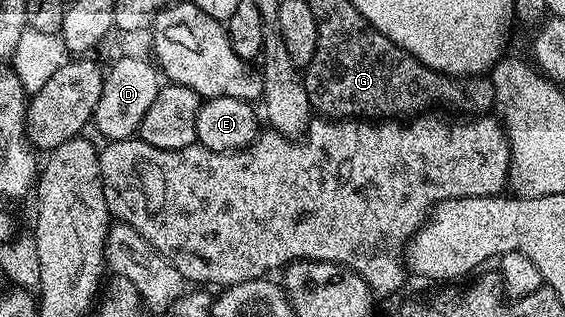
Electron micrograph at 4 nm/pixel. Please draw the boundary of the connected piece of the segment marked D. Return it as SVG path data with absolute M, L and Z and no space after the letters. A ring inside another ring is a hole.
M121 56L105 72L103 90L93 110L91 124L92 127L97 127L99 135L105 136L106 141L130 139L140 129L143 114L147 114L151 102L155 102L159 72L148 59L146 60L141 56Z

